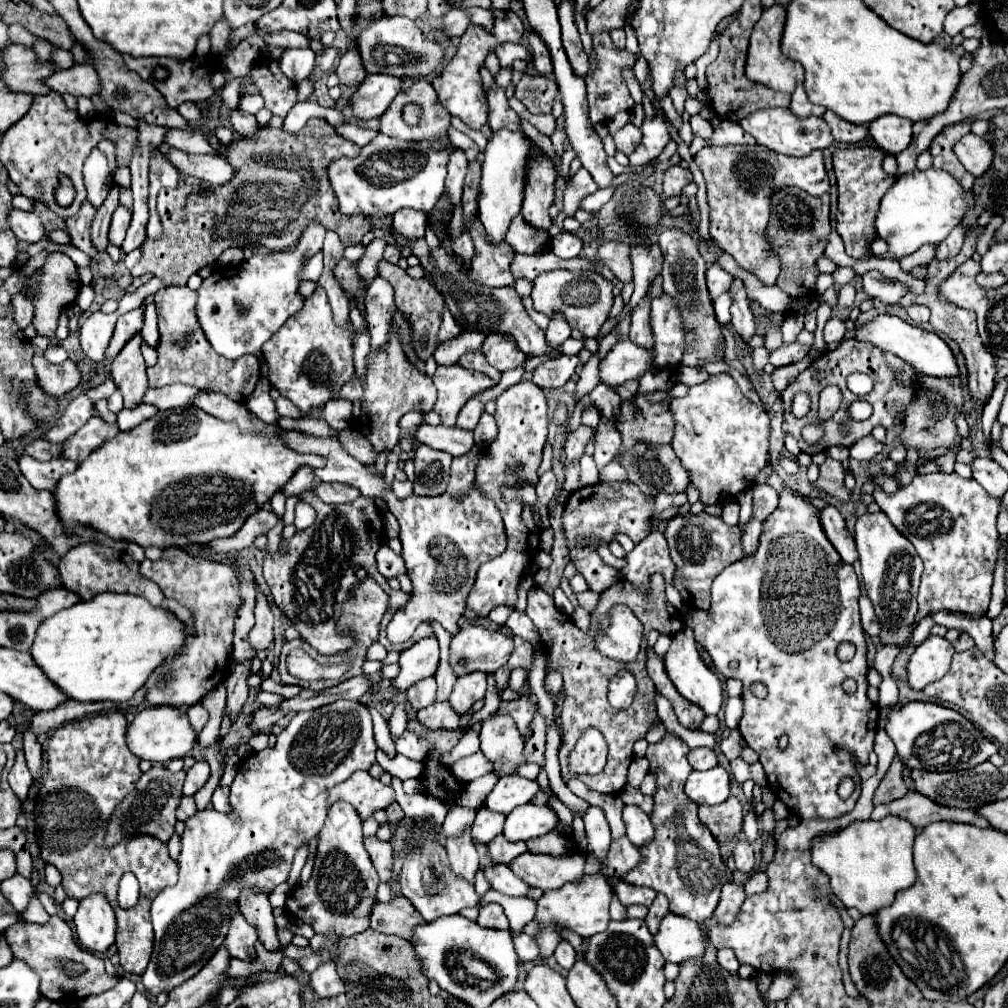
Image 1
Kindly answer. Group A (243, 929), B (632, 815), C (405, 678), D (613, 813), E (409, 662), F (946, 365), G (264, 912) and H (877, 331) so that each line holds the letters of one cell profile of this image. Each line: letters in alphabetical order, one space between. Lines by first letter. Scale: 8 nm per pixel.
A
B
C E
D
F H
G

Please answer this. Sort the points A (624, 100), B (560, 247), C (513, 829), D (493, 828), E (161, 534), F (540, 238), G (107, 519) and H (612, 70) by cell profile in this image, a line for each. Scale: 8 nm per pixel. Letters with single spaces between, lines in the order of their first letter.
A H
B
C
D
E G
F

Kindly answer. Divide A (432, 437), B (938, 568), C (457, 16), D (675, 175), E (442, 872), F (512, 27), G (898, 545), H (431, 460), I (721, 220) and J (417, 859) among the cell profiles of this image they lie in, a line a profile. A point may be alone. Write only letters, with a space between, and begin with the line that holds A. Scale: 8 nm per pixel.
A
B
C
D
E J
F
G
H
I

